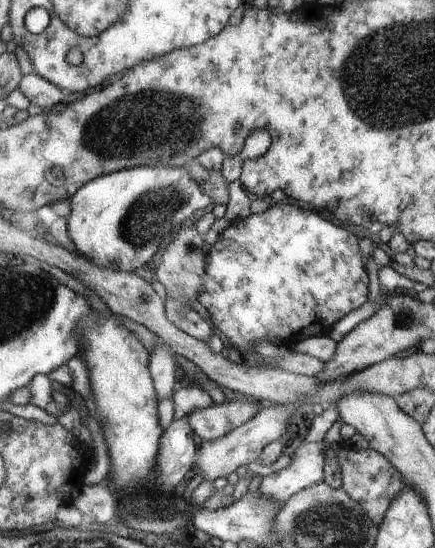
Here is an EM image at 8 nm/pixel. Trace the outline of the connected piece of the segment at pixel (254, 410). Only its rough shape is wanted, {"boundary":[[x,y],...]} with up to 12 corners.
{"boundary":[[232,401],[186,417],[203,441],[218,441],[266,404]]}

